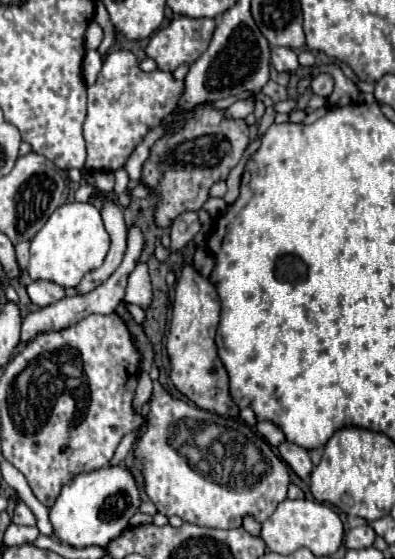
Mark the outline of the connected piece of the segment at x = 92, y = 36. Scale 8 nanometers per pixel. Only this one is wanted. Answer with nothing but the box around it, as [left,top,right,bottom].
[85,21,103,49]

